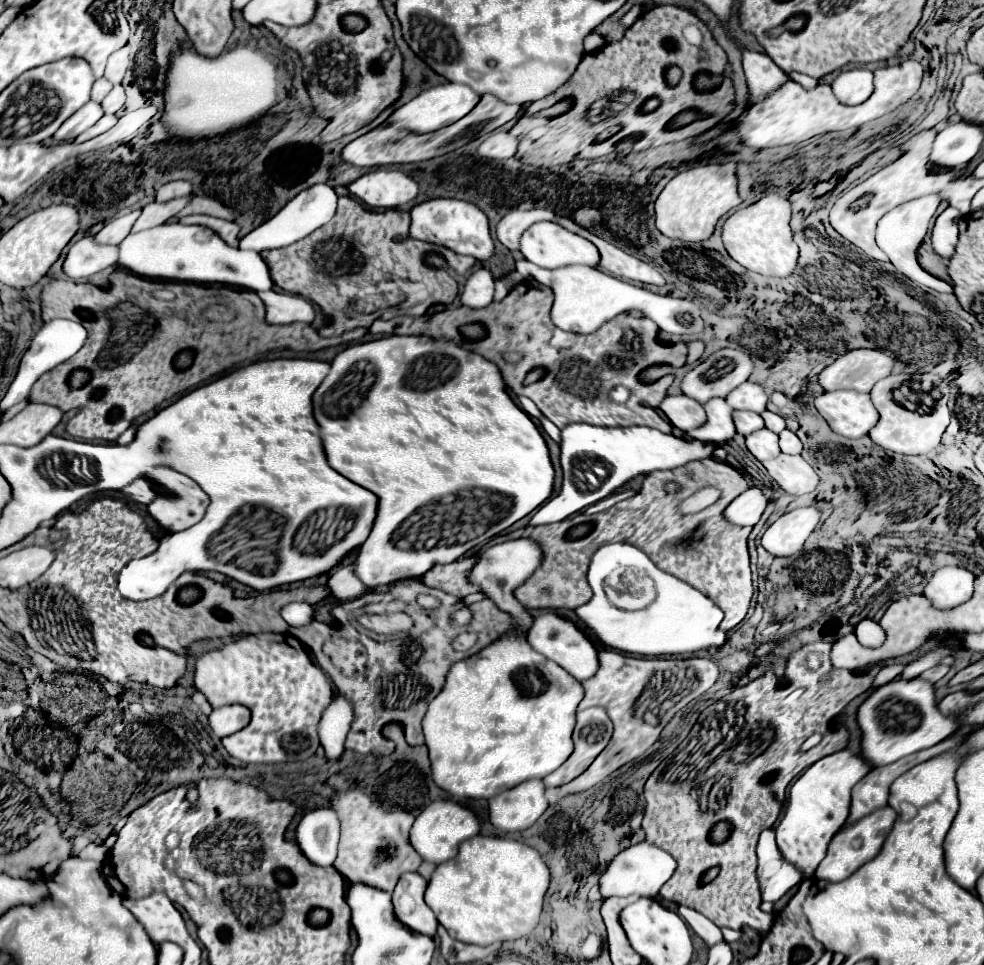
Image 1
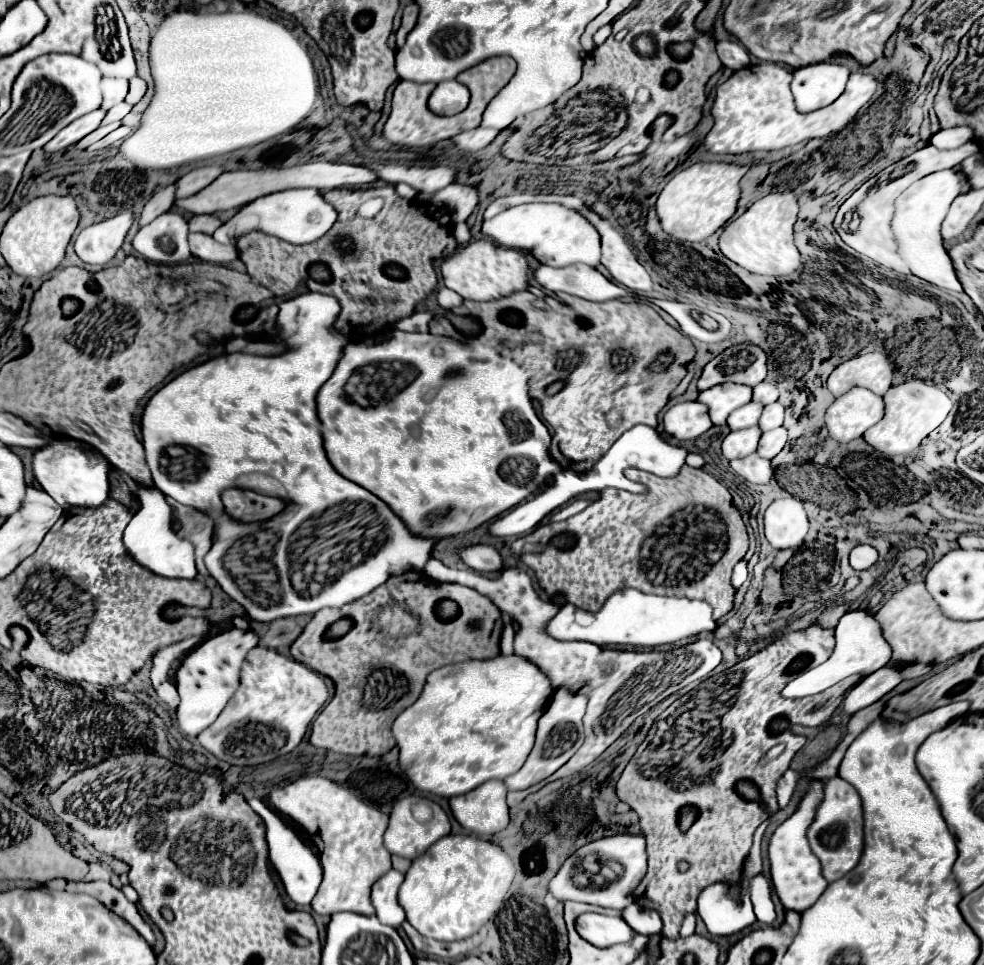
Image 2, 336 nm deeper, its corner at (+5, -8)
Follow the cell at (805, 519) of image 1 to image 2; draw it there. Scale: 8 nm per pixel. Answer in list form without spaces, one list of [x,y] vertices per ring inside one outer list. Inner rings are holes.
[[[799,498],[775,500],[765,512],[765,538],[775,550],[799,548],[809,532],[809,518]]]

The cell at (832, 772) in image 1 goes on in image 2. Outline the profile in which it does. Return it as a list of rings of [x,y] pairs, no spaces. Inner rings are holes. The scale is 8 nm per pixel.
[[[811,780],[797,810],[777,826],[769,840],[769,860],[771,860],[771,880],[775,886],[775,892],[783,906],[787,910],[803,912],[807,910],[827,888],[827,880],[821,876],[821,864],[817,856],[813,856],[809,840],[807,840],[807,828],[811,820],[815,820],[815,804],[823,802],[823,780]]]

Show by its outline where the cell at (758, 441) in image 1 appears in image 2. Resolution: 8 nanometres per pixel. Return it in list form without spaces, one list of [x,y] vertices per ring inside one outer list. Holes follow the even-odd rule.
[[[759,426],[729,432],[729,436],[723,440],[723,456],[727,460],[745,458],[745,456],[749,456],[749,454],[753,454],[757,450],[759,438],[761,438]]]

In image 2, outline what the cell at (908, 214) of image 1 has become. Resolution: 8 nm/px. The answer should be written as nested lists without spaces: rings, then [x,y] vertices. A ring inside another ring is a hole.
[[[939,170],[933,174],[927,174],[925,178],[911,184],[897,200],[895,200],[895,212],[891,218],[891,232],[897,244],[899,256],[909,264],[911,274],[917,278],[933,284],[935,288],[947,290],[947,292],[961,292],[961,284],[955,276],[951,258],[943,246],[941,238],[941,222],[951,206],[951,202],[961,192],[961,180],[955,170]]]

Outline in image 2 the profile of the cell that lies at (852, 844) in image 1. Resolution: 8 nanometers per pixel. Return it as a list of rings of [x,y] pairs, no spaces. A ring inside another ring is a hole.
[[[839,776],[825,782],[825,798],[817,808],[817,818],[811,824],[807,838],[813,854],[819,858],[827,882],[835,882],[857,866],[863,852],[863,804],[857,790]]]

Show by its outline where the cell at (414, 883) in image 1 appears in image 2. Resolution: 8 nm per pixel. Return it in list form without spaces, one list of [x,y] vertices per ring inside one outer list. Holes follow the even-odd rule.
[[[391,870],[391,872],[387,872],[387,876],[379,878],[371,890],[375,916],[383,924],[393,926],[393,928],[401,928],[401,924],[407,920],[401,904],[397,902],[399,884],[403,884],[403,874],[397,870]]]

